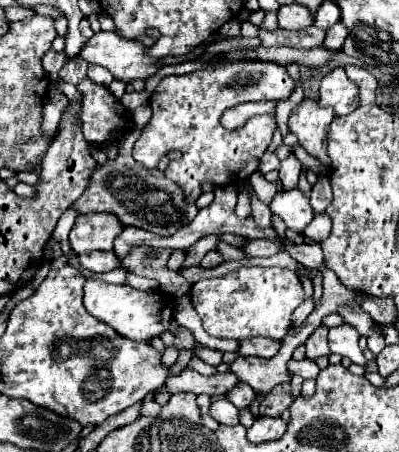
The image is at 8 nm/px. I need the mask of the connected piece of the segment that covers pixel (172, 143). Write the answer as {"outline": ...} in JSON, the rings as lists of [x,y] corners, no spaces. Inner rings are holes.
{"outline":[[[220,62],[216,68],[202,68],[182,76],[164,76],[152,92],[150,106],[152,118],[142,130],[142,136],[134,144],[134,158],[144,168],[156,168],[158,160],[168,150],[182,152],[180,160],[172,160],[166,176],[174,180],[186,194],[188,202],[194,202],[202,190],[202,182],[224,186],[232,180],[246,180],[260,166],[260,158],[270,146],[276,130],[272,116],[254,116],[238,130],[226,130],[220,124],[220,116],[226,108],[242,102],[256,100],[284,100],[294,92],[294,80],[284,66],[270,62]]]}

